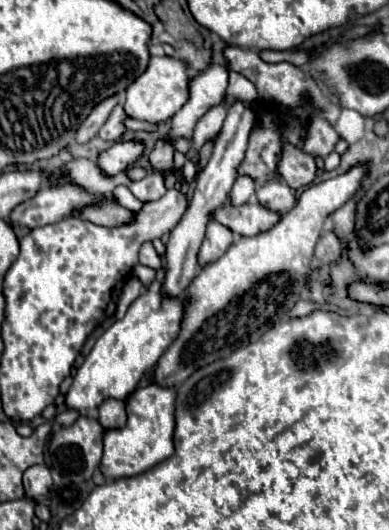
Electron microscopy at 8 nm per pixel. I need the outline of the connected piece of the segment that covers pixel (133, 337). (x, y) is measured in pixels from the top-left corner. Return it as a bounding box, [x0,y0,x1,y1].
[65,282,183,412]

